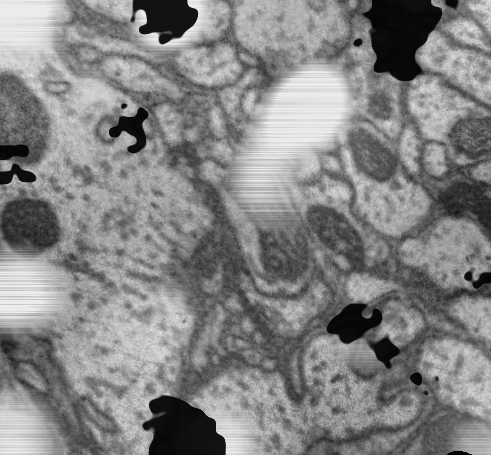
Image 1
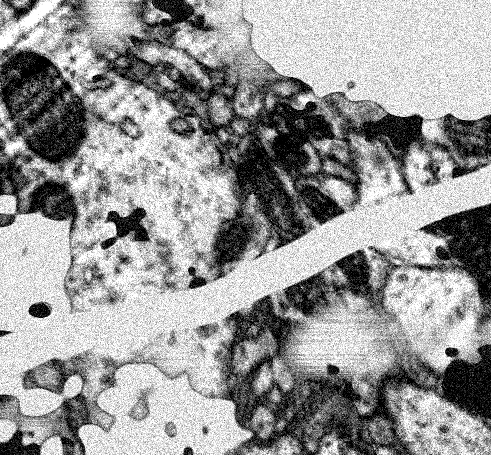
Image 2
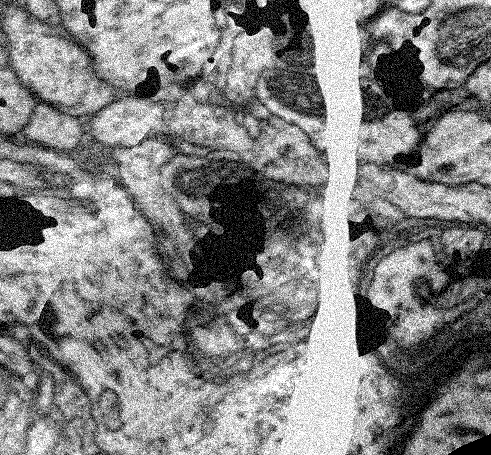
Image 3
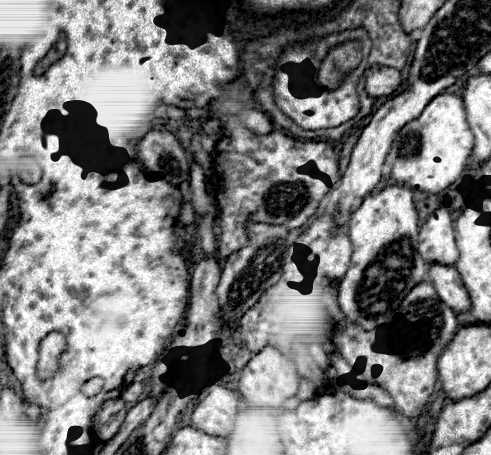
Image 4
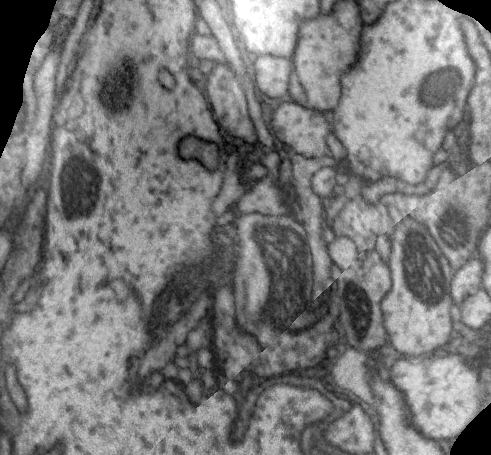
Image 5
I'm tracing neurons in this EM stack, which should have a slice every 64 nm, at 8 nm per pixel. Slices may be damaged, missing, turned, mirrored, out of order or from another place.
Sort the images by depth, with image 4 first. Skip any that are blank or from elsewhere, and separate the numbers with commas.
4, 3, 5, 1, 2

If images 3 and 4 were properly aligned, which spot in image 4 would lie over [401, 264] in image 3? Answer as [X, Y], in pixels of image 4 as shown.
[323, 111]

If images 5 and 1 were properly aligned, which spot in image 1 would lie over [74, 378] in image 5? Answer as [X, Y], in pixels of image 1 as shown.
[142, 382]

